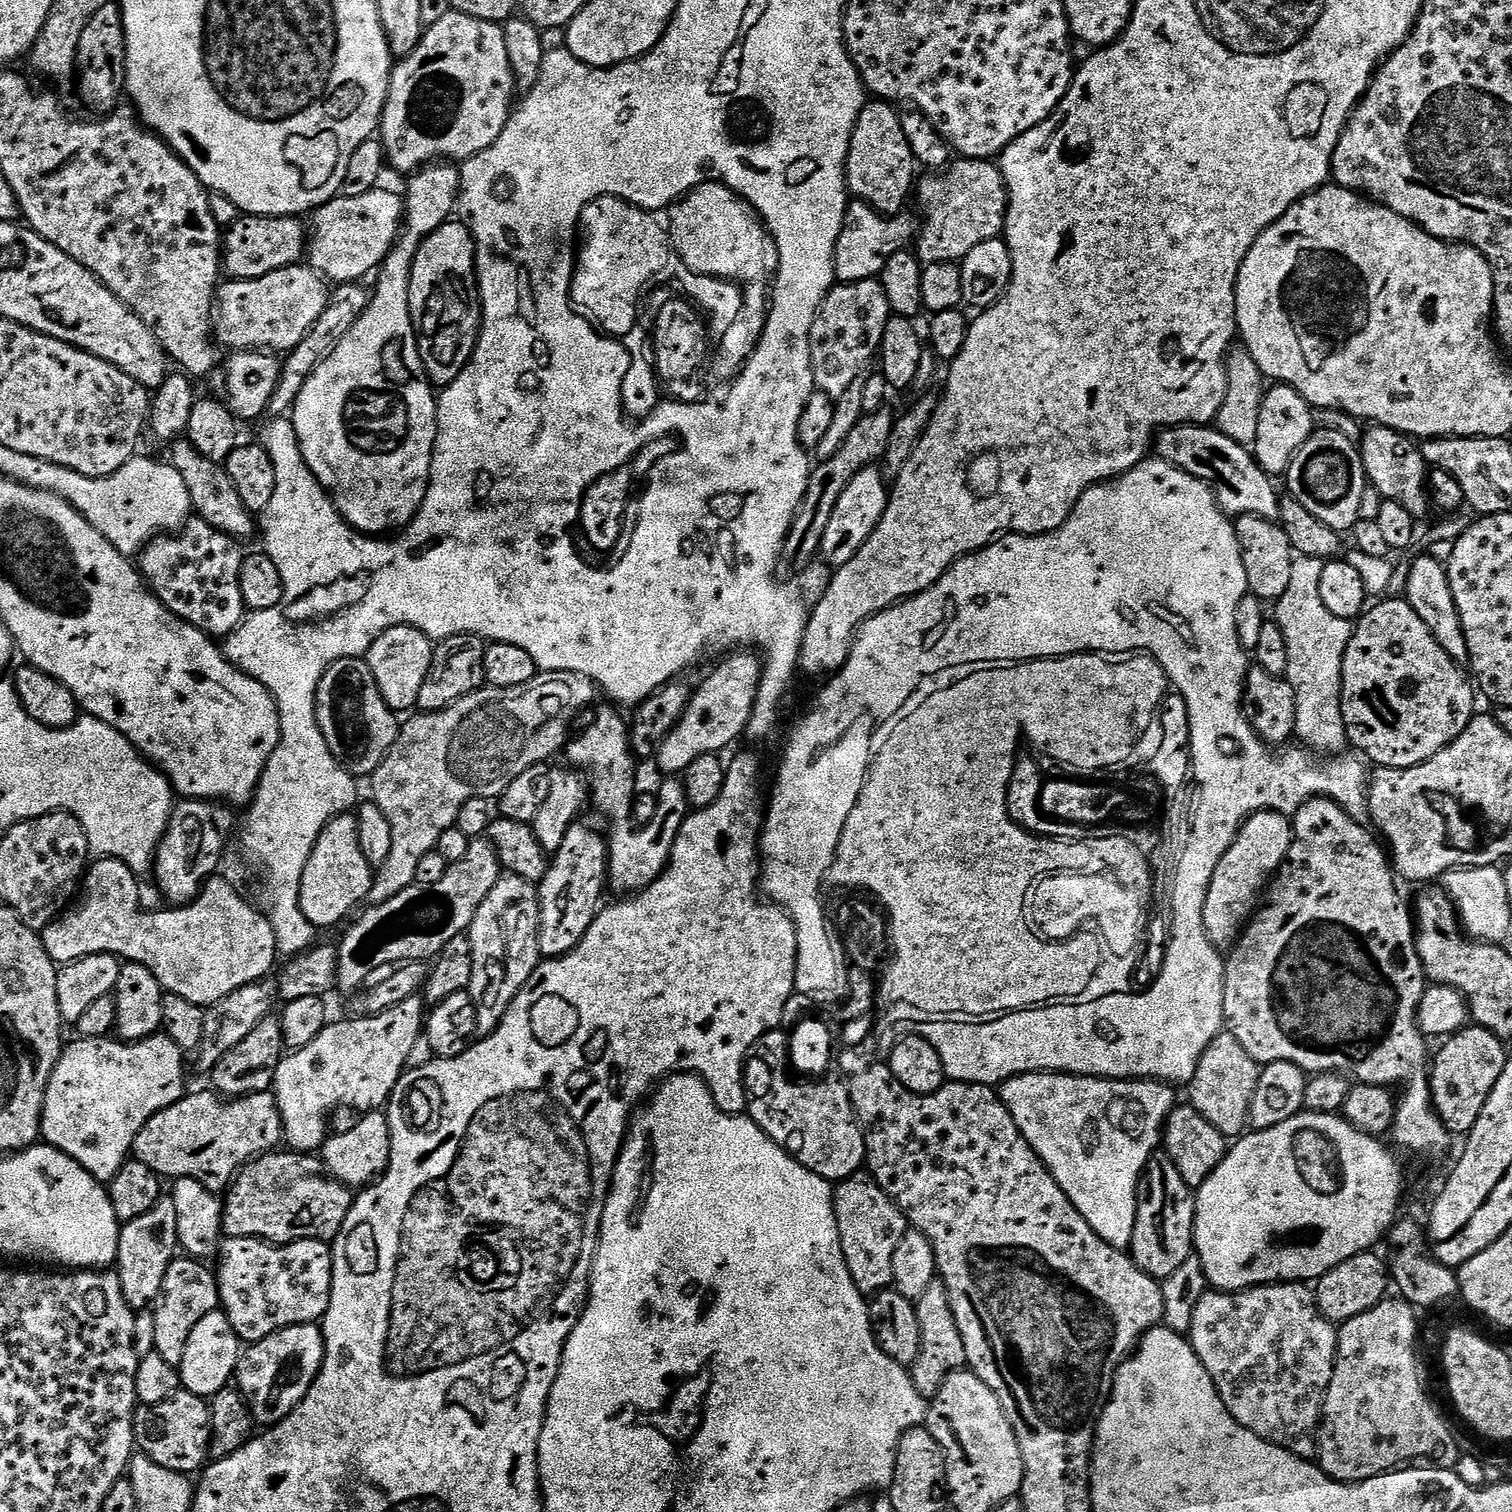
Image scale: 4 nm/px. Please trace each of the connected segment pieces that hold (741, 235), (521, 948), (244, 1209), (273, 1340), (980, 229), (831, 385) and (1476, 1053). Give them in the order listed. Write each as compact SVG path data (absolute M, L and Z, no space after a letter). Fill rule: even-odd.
M713 176L711 180L696 186L692 186L678 199L678 206L672 212L672 232L676 232L676 248L684 252L684 260L692 264L692 268L700 268L700 272L720 272L721 280L736 278L736 284L740 285L743 292L748 295L748 308L744 308L744 316L740 316L740 324L728 332L728 344L724 344L724 356L732 360L732 364L740 364L748 352L752 352L752 344L760 341L760 324L764 324L764 296L766 290L773 283L776 269L780 266L780 260L772 247L772 243L764 235L760 220L764 217L756 211L745 192L740 188L727 185L727 180L719 176Z
M511 874L501 875L500 881L486 894L486 902L478 906L478 914L474 914L474 922L466 933L470 946L474 950L474 978L468 991L474 998L476 1007L476 1030L481 1037L489 1036L502 1022L510 1002L526 986L530 974L542 963L540 954L540 894L537 885L526 878L518 878Z
M277 1150L255 1157L240 1169L234 1183L227 1189L226 1199L223 1201L222 1232L225 1237L253 1236L255 1240L266 1240L277 1246L293 1244L299 1240L332 1242L346 1222L346 1214L352 1209L353 1199L348 1185L340 1184L333 1176L328 1175L323 1159L295 1150Z
M319 1323L295 1324L243 1349L234 1377L257 1425L282 1422L306 1398L324 1361L324 1333Z
M960 158L951 166L925 176L928 177L925 180L923 177L918 184L924 224L922 220L914 244L915 255L924 264L959 262L974 246L982 246L982 242L995 240L1003 233L1004 216L1008 213L1008 187L992 160Z
M879 279L848 280L833 284L814 318L814 326L810 326L810 358L817 392L825 392L833 398L846 394L854 378L869 371L868 363L877 359L882 334L886 334L886 322L891 315L892 307L886 302L886 290L880 285Z
M1469 1026L1449 1036L1443 1041L1440 1053L1435 1053L1430 1064L1432 1082L1432 1104L1436 1113L1442 1118L1449 1134L1467 1137L1472 1127L1478 1122L1478 1114L1482 1114L1482 1106L1486 1106L1486 1098L1490 1098L1490 1090L1494 1090L1494 1082L1502 1078L1502 1070L1510 1059L1505 1041L1499 1040L1489 1028Z

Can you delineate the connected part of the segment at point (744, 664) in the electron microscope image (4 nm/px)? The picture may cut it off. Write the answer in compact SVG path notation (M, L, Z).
M740 650L725 655L721 660L724 661L705 678L704 685L693 691L692 701L686 706L678 726L670 730L666 742L662 742L656 751L655 763L660 763L665 777L682 774L690 762L695 762L706 754L723 753L723 748L730 747L740 735L743 737L747 733L754 702L758 698L762 675L761 657L751 651Z

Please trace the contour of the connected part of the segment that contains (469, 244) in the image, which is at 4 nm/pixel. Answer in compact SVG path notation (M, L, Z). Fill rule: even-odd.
M449 222L430 234L415 249L416 257L410 274L410 314L416 331L416 345L428 378L433 385L454 382L474 354L480 337L480 287L476 281L476 240L463 222Z

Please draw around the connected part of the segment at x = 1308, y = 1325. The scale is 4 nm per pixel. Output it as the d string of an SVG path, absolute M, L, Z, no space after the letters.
M1304 1282L1264 1284L1244 1292L1205 1291L1198 1306L1194 1306L1190 1333L1192 1349L1206 1366L1206 1374L1210 1374L1232 1417L1258 1438L1304 1460L1312 1460L1318 1452L1324 1395L1334 1374L1339 1341L1337 1325L1320 1313L1315 1291Z

